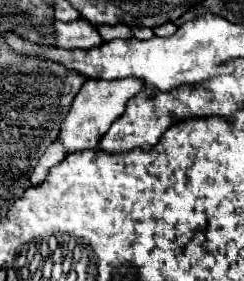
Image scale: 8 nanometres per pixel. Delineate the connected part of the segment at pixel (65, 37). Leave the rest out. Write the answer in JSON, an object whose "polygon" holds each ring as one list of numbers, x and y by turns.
{"polygon":[[53,20,55,26,55,46,59,48,93,48,97,44,101,44,101,36,97,32,97,28,93,28,89,22,85,20,73,20,73,22,61,22,61,20]]}

